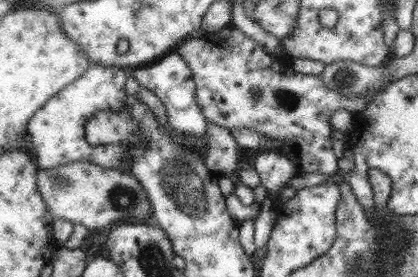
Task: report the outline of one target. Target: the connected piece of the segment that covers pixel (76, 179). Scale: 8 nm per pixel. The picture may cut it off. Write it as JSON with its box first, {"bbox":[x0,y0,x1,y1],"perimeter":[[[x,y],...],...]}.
{"bbox":[36,162,152,229],"perimeter":[[[68,162],[54,168],[37,168],[36,185],[53,219],[101,229],[114,221],[152,222],[152,208],[140,181],[125,169],[112,169],[92,162]]]}

